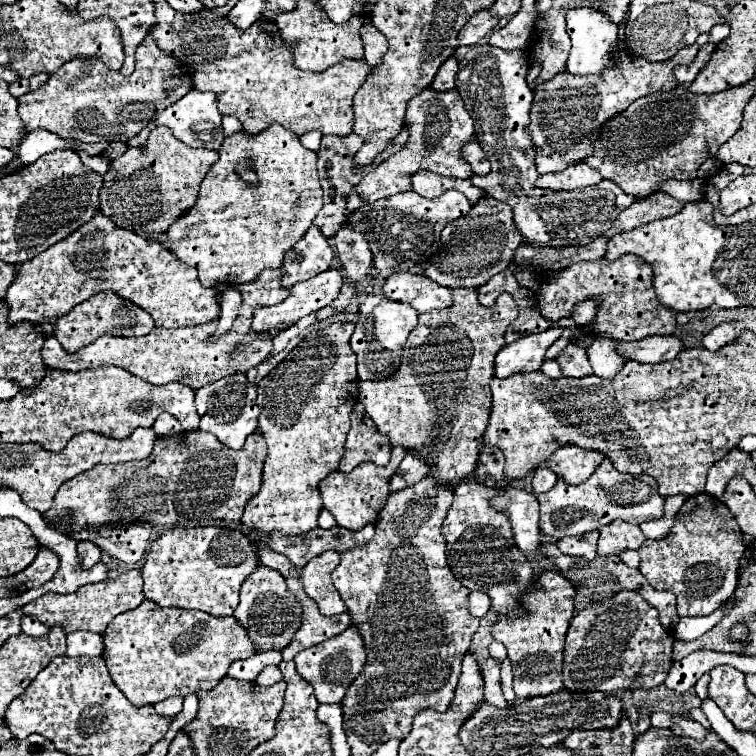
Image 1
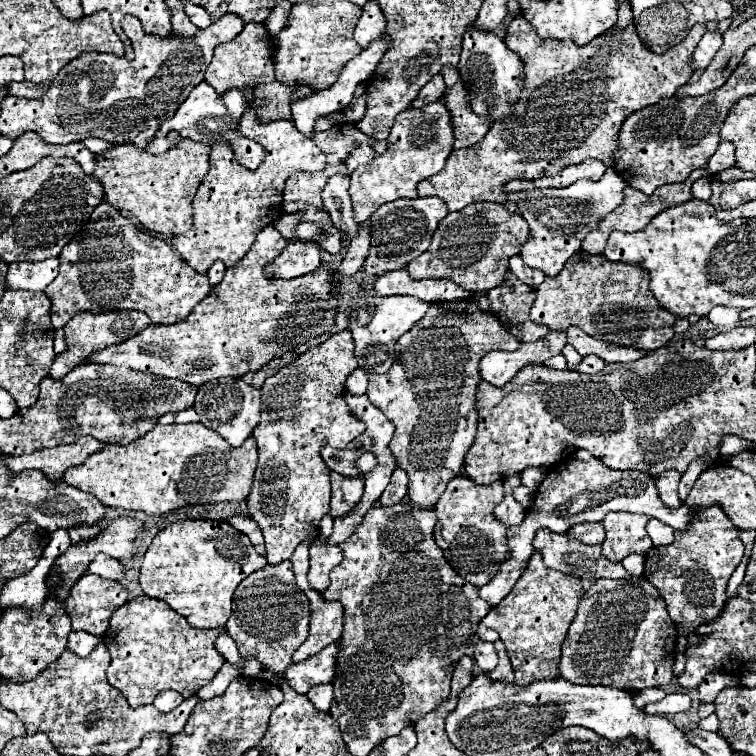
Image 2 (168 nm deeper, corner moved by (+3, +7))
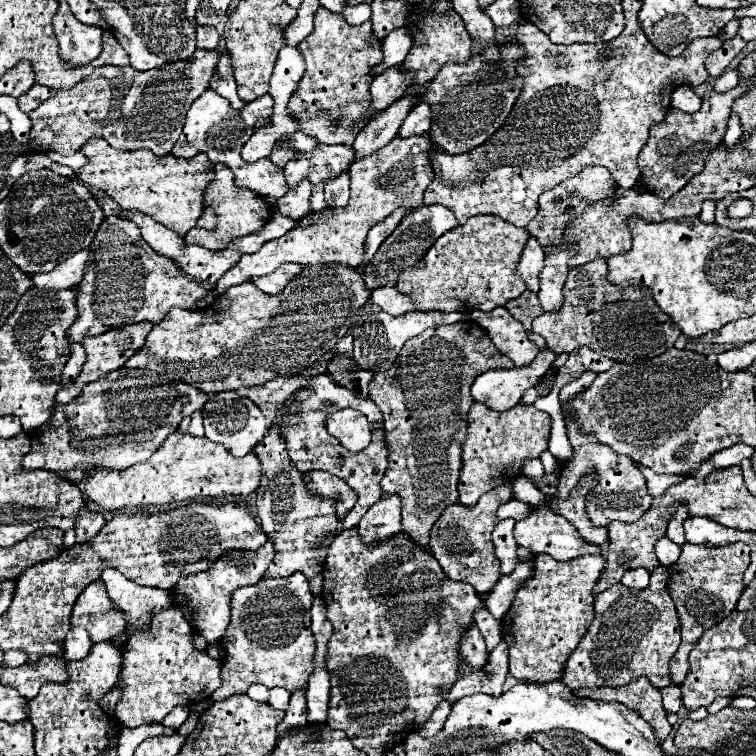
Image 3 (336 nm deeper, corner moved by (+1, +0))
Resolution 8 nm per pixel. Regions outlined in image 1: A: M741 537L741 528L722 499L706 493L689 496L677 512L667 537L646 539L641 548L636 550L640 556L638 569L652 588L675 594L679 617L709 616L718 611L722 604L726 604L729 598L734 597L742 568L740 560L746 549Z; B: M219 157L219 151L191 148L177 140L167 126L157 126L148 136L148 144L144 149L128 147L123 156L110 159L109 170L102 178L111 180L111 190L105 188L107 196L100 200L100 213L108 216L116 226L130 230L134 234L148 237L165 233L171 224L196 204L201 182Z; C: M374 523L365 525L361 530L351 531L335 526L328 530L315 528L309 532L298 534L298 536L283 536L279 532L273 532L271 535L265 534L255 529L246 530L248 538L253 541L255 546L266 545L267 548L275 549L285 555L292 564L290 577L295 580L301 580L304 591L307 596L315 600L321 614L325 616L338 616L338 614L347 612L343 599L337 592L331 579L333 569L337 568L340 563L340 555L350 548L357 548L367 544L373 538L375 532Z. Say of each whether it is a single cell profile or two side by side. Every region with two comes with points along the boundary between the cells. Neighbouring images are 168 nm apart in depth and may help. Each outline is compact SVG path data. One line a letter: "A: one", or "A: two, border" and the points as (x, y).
A: one
B: one
C: two, border (340, 554), (334, 550), (322, 551), (298, 571), (297, 576), (300, 579)

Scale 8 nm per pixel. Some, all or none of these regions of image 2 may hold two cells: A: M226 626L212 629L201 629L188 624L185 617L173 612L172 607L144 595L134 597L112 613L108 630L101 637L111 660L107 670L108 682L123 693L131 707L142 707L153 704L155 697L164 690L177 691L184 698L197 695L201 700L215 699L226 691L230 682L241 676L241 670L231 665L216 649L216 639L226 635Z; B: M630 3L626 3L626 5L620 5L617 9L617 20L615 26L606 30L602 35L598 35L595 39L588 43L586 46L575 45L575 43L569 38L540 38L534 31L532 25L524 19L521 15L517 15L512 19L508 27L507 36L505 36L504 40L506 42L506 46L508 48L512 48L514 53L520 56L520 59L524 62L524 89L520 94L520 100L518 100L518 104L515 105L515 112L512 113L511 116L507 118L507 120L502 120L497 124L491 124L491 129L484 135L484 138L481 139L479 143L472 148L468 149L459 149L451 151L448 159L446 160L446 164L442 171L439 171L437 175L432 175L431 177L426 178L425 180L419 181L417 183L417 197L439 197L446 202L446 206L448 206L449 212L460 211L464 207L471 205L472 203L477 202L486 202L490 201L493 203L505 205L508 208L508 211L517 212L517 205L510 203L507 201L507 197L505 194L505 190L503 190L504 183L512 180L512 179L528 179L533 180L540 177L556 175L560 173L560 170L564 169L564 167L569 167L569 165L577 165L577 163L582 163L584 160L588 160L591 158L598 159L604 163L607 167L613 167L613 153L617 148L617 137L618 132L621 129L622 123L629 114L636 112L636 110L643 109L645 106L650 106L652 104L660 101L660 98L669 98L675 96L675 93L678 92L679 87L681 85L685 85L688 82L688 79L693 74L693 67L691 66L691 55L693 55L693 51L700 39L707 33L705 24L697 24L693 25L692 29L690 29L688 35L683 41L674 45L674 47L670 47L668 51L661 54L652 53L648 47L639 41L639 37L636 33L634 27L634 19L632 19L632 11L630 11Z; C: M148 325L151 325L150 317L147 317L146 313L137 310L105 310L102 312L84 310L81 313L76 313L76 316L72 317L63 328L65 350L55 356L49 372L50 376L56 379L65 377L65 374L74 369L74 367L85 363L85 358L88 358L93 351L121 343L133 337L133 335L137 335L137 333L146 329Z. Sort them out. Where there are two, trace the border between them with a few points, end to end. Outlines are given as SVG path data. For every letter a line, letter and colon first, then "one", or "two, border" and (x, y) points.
A: two, border (227, 662), (196, 692), (197, 694)
B: one
C: one

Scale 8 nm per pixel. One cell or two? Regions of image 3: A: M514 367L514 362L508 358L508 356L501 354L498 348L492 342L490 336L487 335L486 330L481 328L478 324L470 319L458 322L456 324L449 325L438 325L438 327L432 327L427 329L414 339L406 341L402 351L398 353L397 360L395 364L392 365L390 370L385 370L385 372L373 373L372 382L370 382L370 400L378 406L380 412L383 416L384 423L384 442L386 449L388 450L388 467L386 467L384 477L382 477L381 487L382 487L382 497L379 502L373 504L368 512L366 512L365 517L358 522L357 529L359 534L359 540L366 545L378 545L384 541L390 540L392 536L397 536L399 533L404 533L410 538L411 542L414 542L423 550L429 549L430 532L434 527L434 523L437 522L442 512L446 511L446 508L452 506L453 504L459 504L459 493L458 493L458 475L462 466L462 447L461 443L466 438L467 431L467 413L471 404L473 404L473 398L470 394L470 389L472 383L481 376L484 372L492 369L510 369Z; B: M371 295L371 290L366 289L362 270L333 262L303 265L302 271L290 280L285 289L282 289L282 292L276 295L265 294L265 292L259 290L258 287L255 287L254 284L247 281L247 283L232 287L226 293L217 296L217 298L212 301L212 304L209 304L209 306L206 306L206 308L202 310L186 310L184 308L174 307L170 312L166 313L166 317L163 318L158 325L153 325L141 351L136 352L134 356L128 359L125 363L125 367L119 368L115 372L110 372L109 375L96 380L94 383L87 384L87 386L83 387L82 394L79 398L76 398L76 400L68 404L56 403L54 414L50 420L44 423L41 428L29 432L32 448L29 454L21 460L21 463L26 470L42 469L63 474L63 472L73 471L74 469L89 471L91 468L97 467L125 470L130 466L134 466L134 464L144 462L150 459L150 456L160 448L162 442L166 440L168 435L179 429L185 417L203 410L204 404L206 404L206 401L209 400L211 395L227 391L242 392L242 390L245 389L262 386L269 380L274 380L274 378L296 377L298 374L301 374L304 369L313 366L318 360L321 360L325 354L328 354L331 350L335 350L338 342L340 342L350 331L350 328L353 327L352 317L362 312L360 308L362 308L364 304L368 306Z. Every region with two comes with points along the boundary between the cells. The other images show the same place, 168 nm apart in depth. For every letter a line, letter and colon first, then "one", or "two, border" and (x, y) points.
A: two, border (381, 498), (393, 494), (398, 496), (400, 500), (401, 530), (403, 532)
B: two, border (125, 367), (152, 369), (166, 377), (184, 380), (198, 387), (209, 396)

